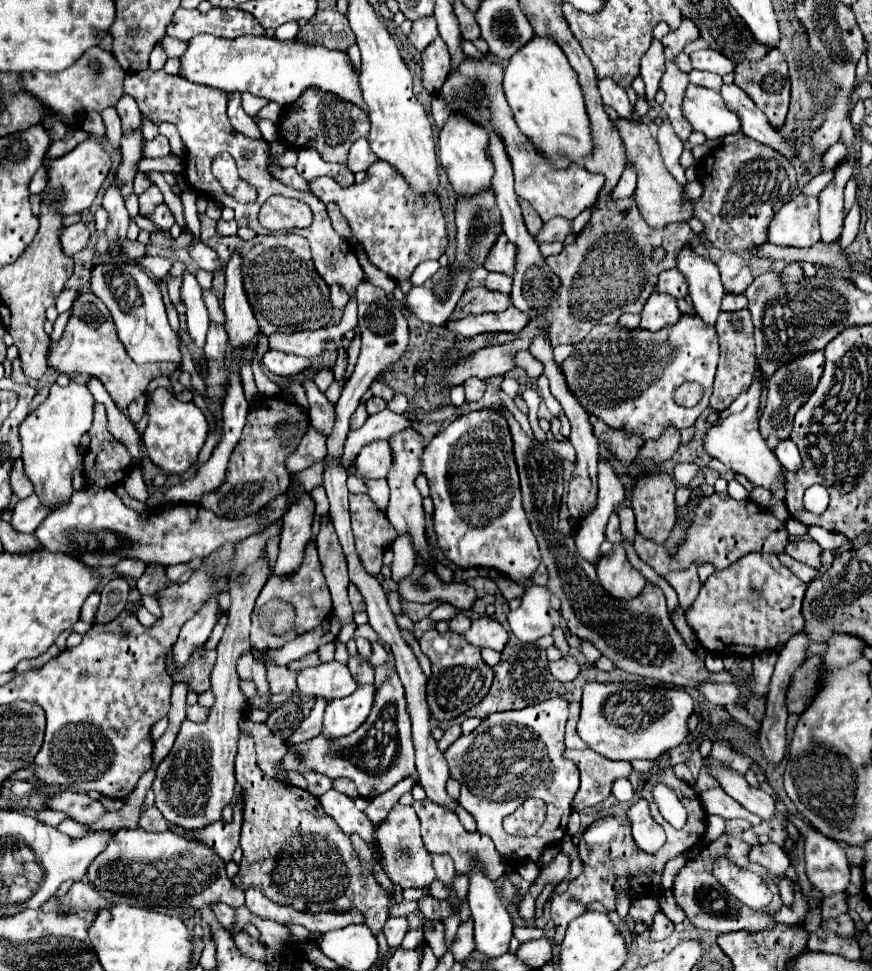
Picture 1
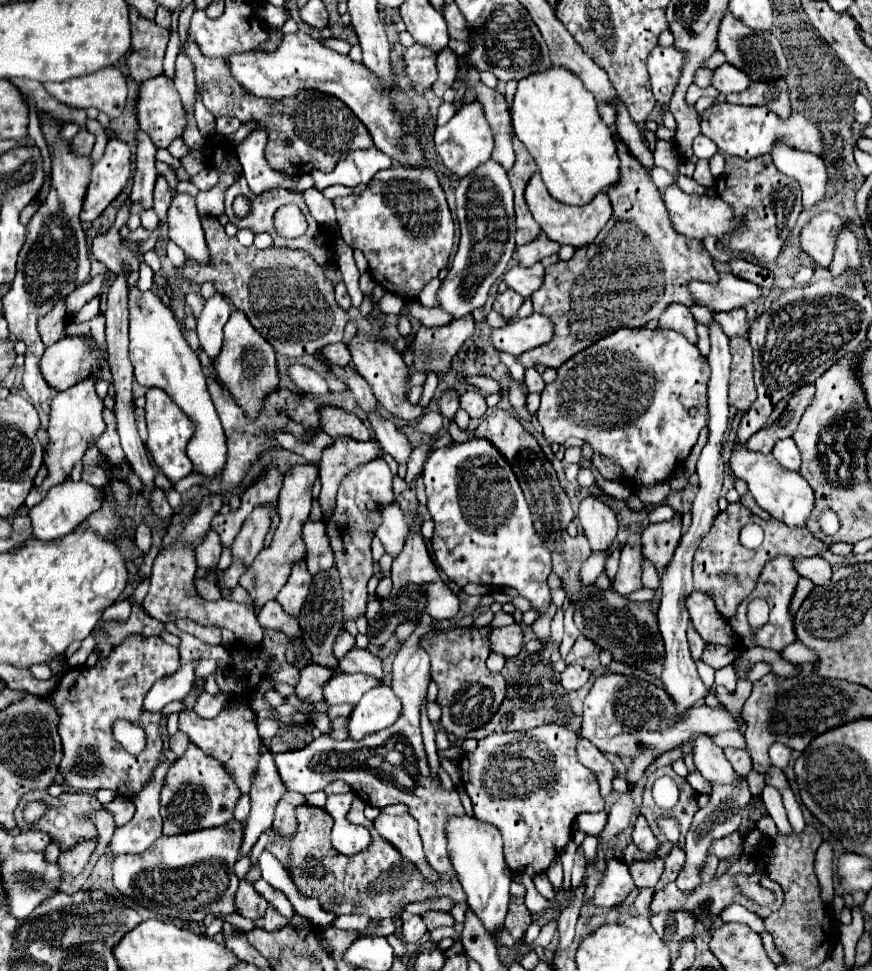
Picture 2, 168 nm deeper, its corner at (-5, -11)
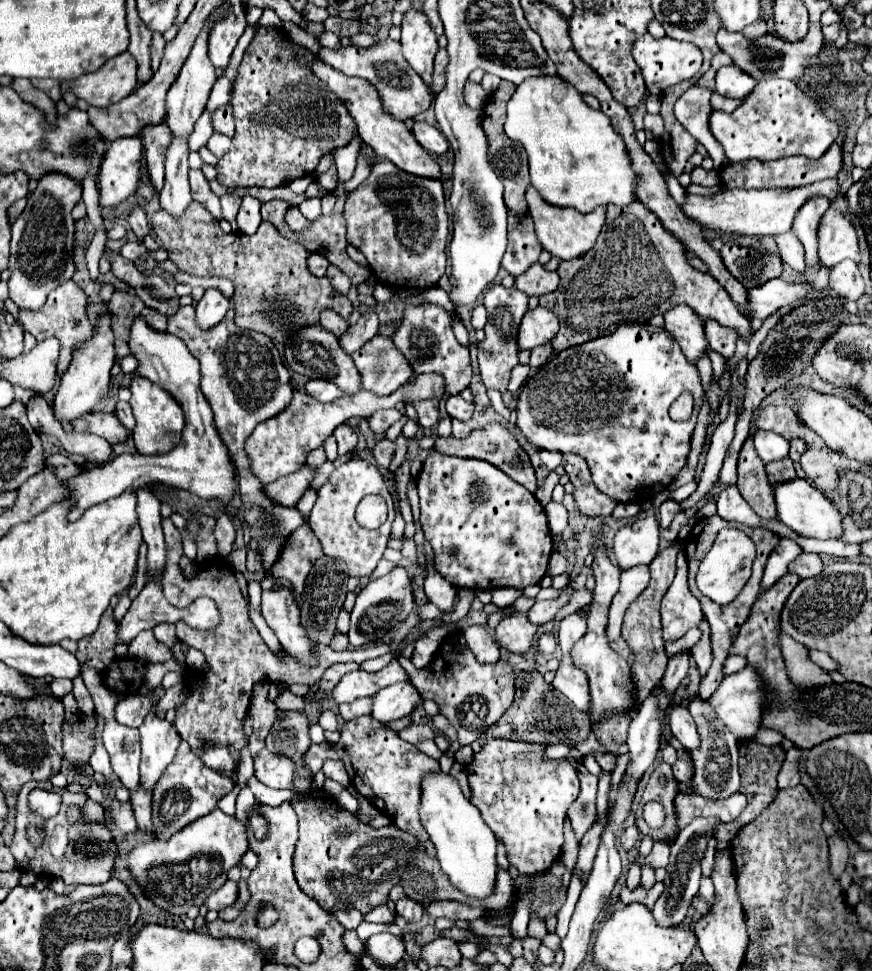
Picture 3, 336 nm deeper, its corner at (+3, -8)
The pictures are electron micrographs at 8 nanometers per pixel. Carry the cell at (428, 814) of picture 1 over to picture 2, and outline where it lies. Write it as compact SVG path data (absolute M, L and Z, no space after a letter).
M412 633L404 641L404 647L400 647L392 665L390 687L402 701L402 711L396 723L392 723L388 729L366 735L362 741L334 741L332 737L322 735L300 751L278 753L274 761L286 787L302 795L322 791L328 783L340 779L348 783L360 799L364 795L364 803L374 805L378 809L392 803L406 803L410 815L420 823L420 837L428 863L440 875L456 877L446 851L448 841L444 835L444 823L448 821L448 815L462 815L464 807L456 791L442 791L440 783L430 779L424 743L420 735L420 707L430 683L430 661L426 651L418 647L418 641L420 639Z

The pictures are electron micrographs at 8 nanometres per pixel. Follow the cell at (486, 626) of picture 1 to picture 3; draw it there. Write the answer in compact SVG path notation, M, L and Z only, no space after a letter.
M516 612L510 618L504 618L496 628L496 640L508 652L524 654L534 644L536 636L540 634L540 626L532 624L526 614Z

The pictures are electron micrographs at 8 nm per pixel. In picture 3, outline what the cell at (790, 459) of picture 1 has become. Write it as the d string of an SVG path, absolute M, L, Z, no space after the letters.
M758 430L758 432L754 432L752 440L754 440L754 448L764 464L772 462L772 460L780 460L788 454L788 440L784 440L776 432Z

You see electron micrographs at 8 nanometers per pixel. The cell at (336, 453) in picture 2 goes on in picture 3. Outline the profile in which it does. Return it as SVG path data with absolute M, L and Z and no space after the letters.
M382 438L382 440L376 444L376 448L374 448L374 458L376 458L376 462L378 462L380 466L388 468L390 462L392 462L394 450L396 450L396 442L392 442L392 440L388 440L388 438Z

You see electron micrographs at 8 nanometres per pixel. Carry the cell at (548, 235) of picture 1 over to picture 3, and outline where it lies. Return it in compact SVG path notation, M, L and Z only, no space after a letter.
M508 212L508 222L508 248L502 258L502 268L508 274L520 276L538 262L542 246L534 234L534 224L528 214L520 218L520 214Z

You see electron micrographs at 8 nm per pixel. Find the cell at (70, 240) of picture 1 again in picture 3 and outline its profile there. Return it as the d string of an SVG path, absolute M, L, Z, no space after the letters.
M106 250L106 254L110 254L112 258L112 272L118 280L126 282L130 288L134 288L138 292L138 298L148 306L158 310L160 314L164 314L166 318L174 316L180 308L180 296L174 292L174 286L162 278L162 276L144 276L142 272L136 270L136 266L122 258L116 252Z

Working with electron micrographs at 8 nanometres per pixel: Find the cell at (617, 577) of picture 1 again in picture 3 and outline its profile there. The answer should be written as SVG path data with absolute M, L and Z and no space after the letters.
M654 516L638 518L632 524L626 524L618 530L614 538L614 554L622 570L650 564L658 552L660 542L660 524Z

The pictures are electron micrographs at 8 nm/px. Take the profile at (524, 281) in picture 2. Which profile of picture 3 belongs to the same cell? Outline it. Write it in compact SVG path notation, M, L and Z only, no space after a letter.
M536 262L516 278L516 288L528 296L542 296L554 292L558 288L558 282L560 276L556 272L548 272Z

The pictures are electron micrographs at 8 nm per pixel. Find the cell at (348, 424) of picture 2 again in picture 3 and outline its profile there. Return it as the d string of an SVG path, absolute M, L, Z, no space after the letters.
M340 424L334 430L334 438L338 440L338 456L344 456L344 454L352 452L356 448L356 442L358 442L356 432L350 426L346 426L346 424Z

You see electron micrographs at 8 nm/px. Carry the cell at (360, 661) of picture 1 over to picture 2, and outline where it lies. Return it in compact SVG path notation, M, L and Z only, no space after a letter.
M352 647L338 665L340 665L340 671L344 673L368 673L376 679L382 679L382 663L368 649Z

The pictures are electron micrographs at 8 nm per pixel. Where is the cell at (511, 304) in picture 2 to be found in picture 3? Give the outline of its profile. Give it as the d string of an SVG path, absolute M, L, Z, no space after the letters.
M494 284L484 294L484 308L488 312L488 322L484 326L486 338L478 342L478 364L480 364L480 376L486 388L494 388L498 392L506 392L506 386L510 382L510 370L518 364L518 344L516 344L516 332L522 322L524 312L528 310L528 296L520 292L518 288L504 288L502 284Z

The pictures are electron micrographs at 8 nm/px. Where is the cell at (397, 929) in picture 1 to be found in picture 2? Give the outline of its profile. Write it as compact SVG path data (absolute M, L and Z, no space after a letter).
M404 911L402 921L404 921L402 923L402 939L404 939L404 943L416 943L428 931L420 915L410 915L410 913Z

